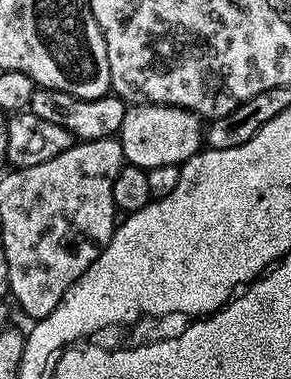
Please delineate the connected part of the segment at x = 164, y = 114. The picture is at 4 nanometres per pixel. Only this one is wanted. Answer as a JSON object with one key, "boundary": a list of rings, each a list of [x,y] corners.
{"boundary":[[[161,103],[128,106],[125,121],[117,136],[123,146],[124,160],[144,169],[163,165],[181,165],[204,146],[205,123],[200,116],[183,107],[164,107]]]}

